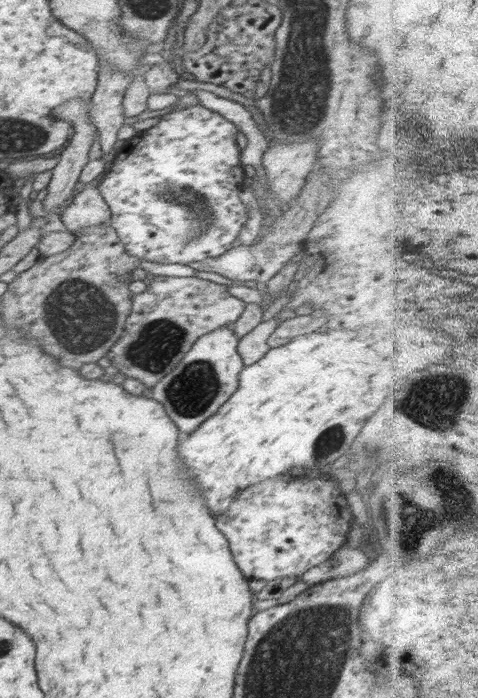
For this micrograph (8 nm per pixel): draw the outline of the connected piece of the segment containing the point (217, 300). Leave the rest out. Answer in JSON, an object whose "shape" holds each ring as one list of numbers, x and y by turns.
{"shape":[[195,276,155,277,146,291,133,294,131,301,131,313,107,357,120,374,138,379,151,390,176,368,198,337,220,327,232,327,247,305,230,295,226,285]]}

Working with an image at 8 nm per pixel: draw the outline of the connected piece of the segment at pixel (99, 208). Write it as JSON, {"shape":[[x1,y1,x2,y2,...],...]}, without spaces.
{"shape":[[107,174,93,176,86,182,84,189,73,196,66,208,60,213,67,230,76,236,82,228,110,222,111,213,103,196,99,193,98,185]]}

